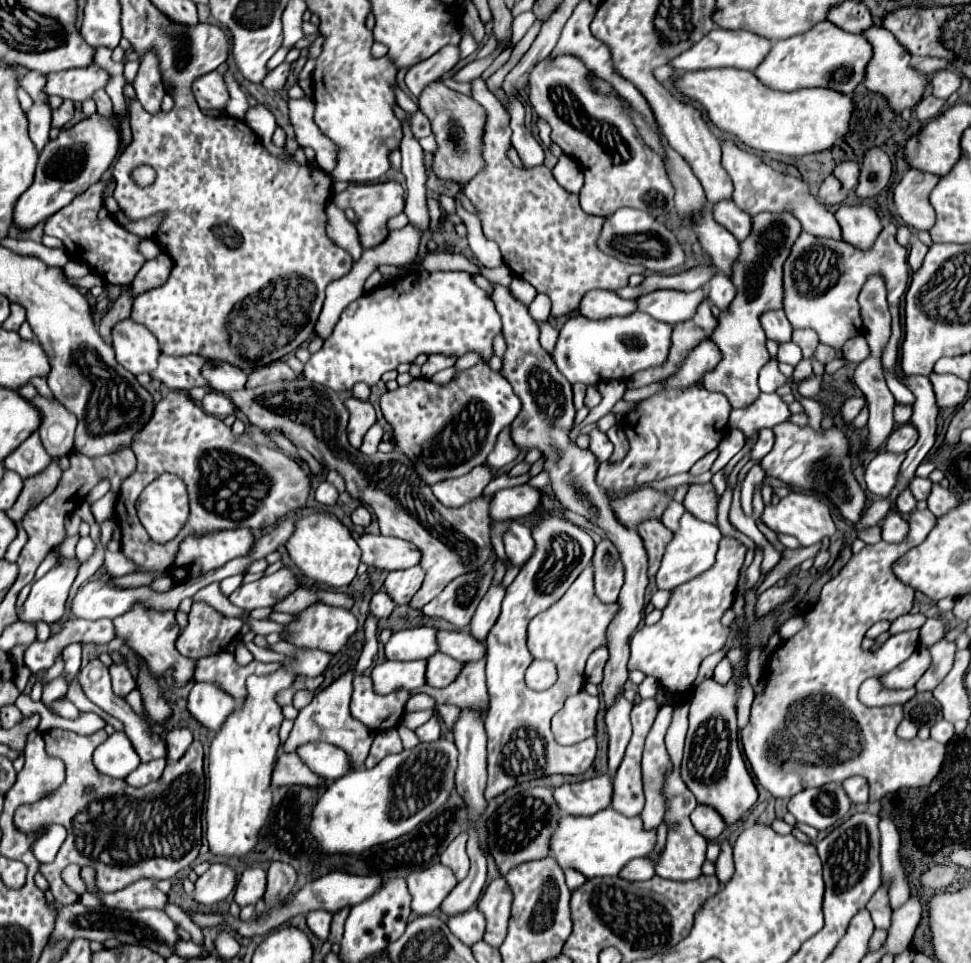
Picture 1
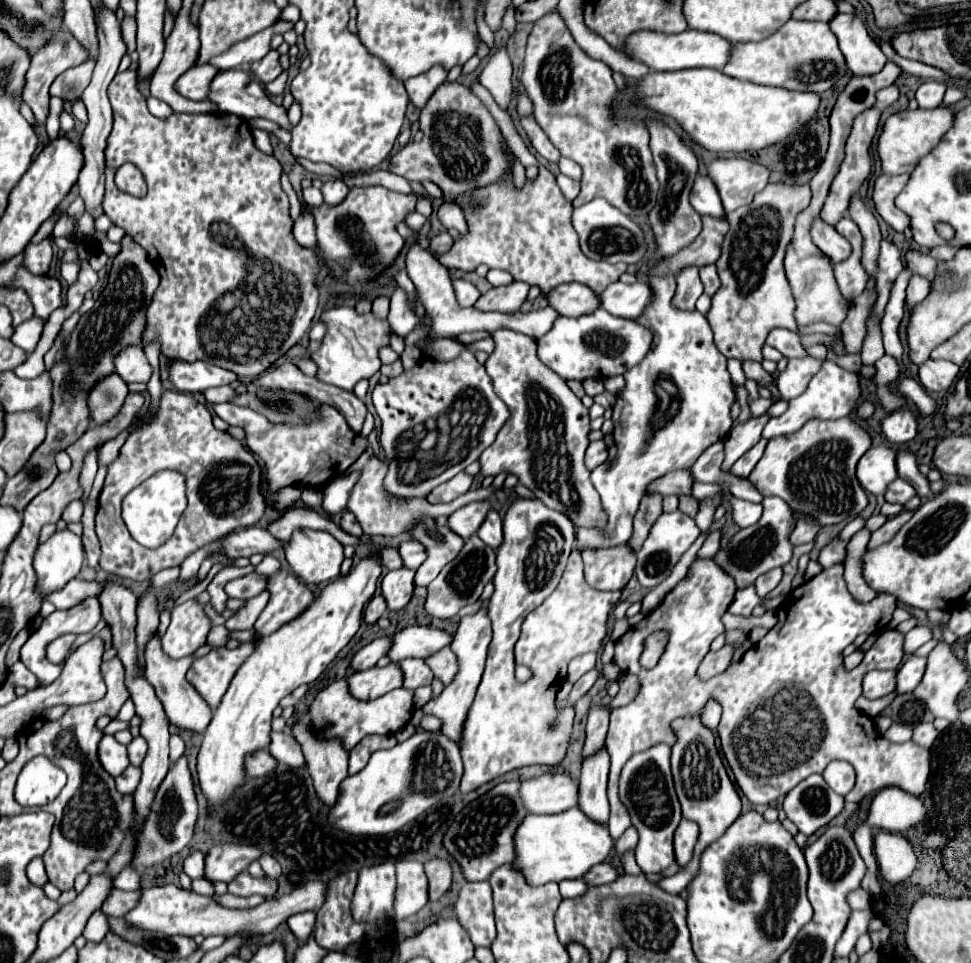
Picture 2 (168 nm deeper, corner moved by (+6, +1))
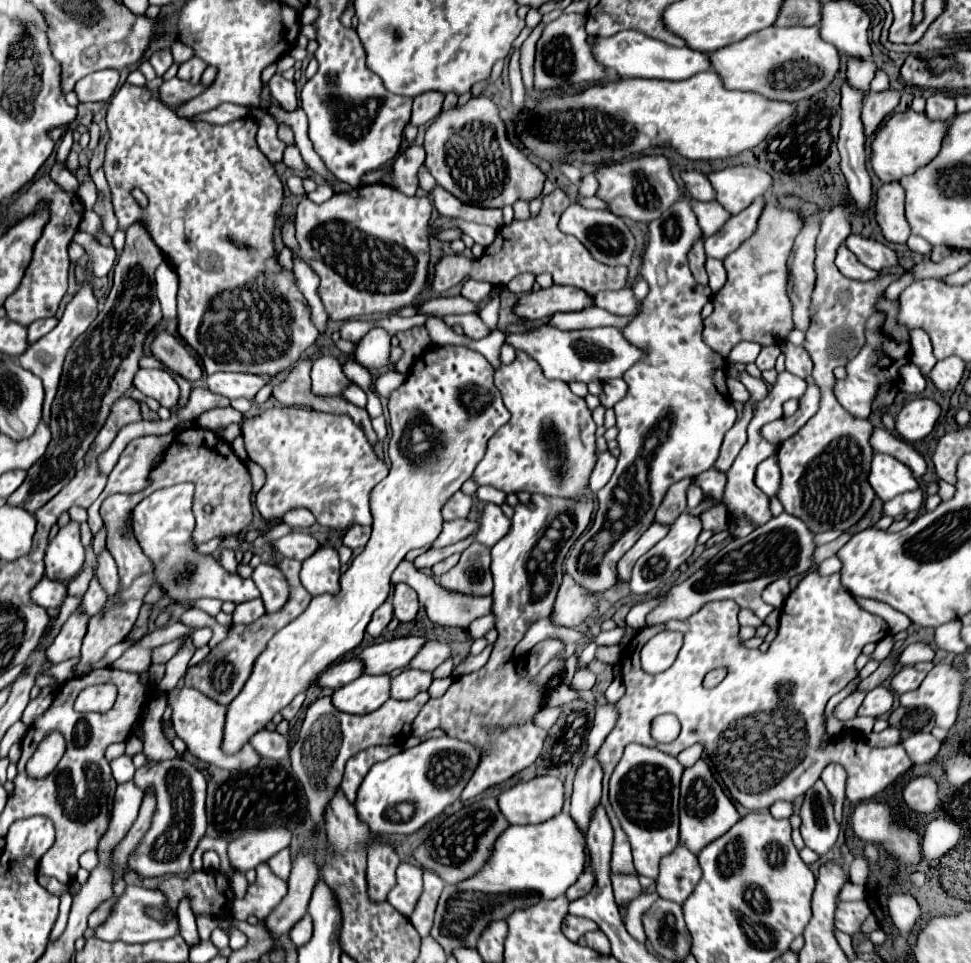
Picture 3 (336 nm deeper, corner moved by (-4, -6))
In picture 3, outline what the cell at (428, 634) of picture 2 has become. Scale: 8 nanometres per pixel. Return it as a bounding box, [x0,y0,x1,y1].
[356,636,426,674]

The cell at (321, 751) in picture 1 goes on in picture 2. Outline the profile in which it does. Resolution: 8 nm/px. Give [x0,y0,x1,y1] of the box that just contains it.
[268,733,306,769]

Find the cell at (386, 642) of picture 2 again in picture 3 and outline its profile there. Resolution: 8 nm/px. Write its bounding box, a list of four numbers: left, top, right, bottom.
[312,658,362,690]

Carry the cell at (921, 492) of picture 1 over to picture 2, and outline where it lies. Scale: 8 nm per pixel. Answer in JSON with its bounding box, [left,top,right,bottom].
[886,479,916,503]

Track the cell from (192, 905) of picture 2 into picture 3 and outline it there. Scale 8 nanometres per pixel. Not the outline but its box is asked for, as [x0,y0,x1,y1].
[94,886,178,944]

